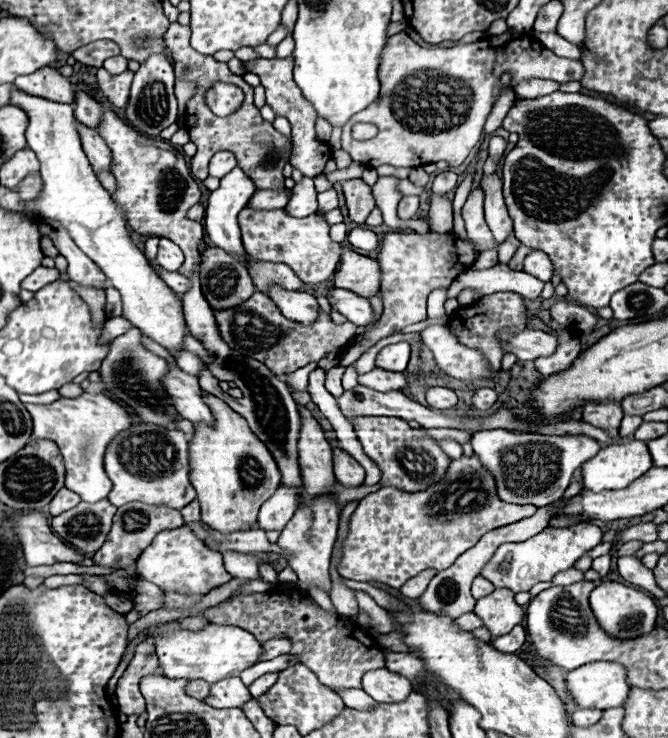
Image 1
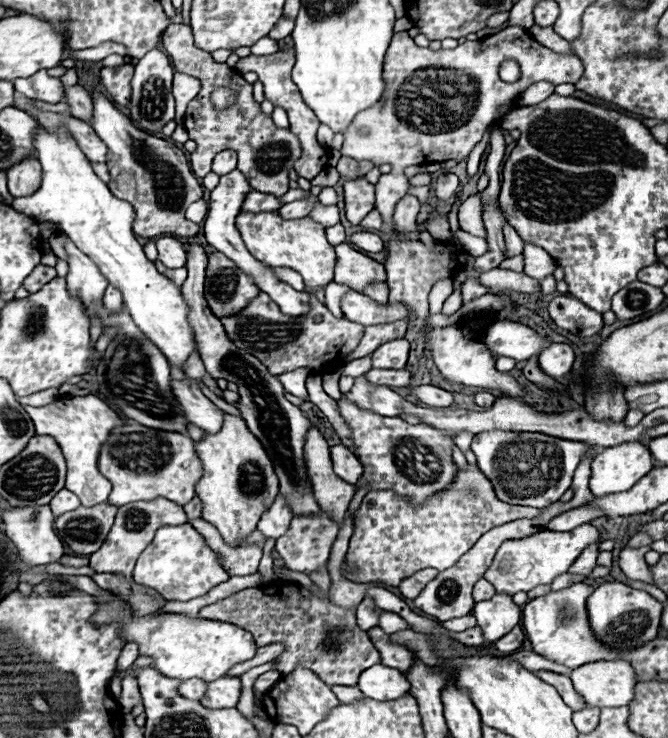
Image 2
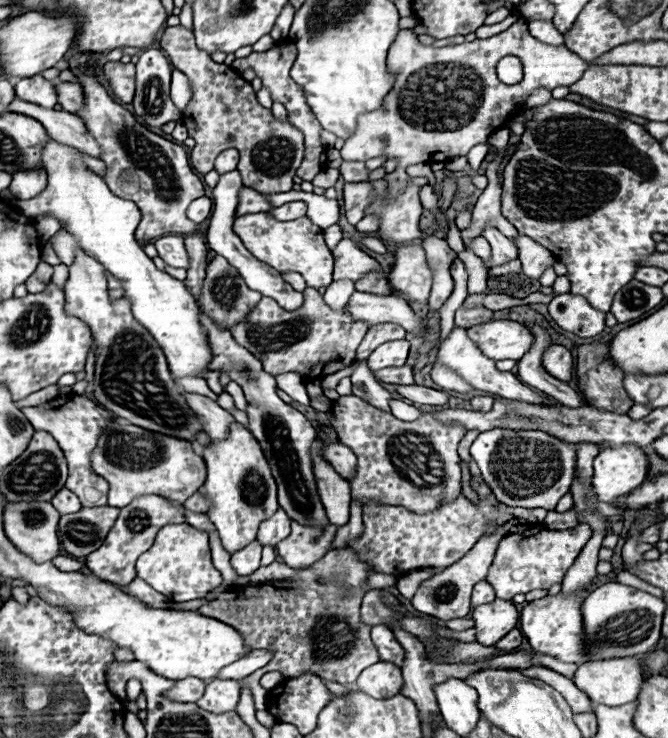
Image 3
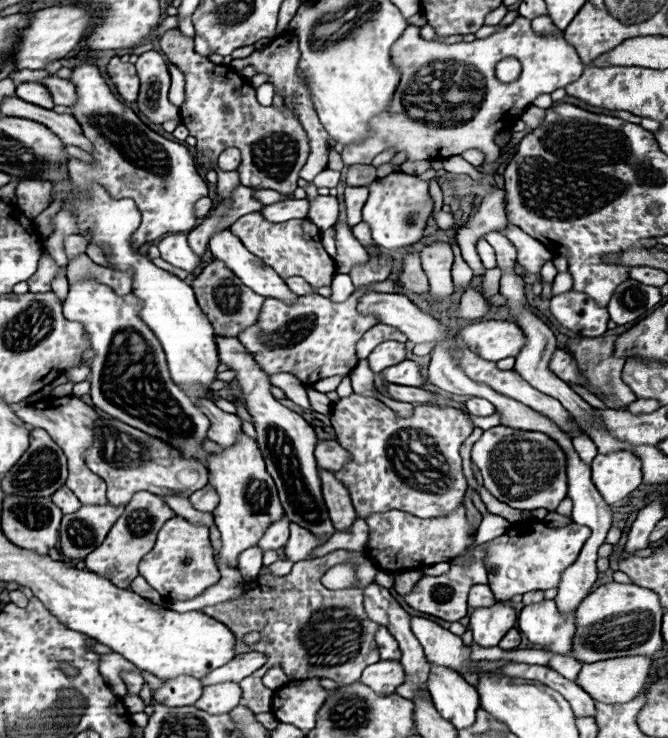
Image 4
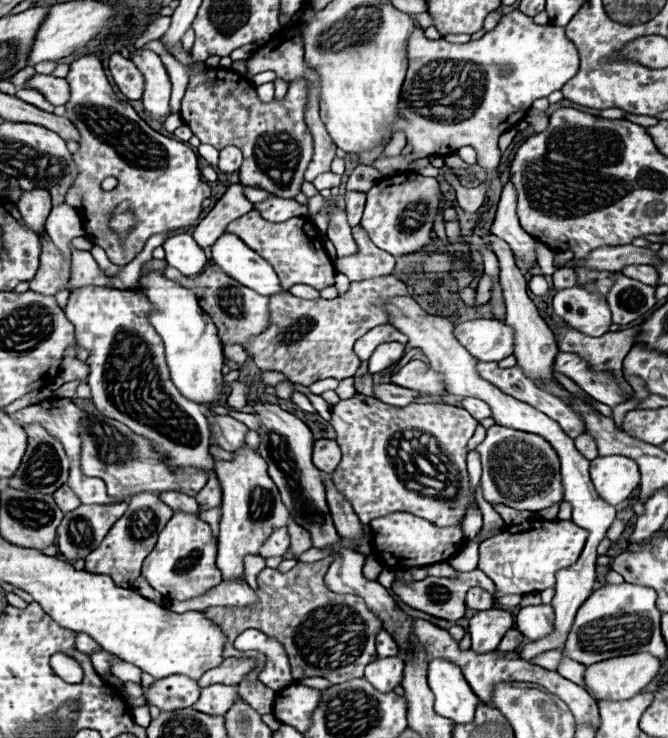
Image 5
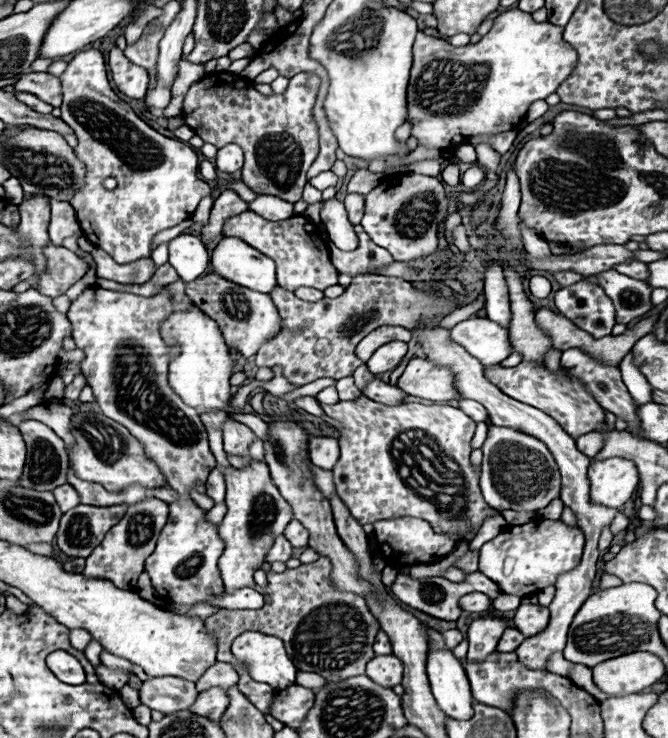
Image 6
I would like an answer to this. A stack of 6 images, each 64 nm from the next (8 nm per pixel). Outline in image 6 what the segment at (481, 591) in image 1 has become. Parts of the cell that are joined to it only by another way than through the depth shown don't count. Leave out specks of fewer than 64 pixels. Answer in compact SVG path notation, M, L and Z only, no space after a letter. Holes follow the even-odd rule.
M470 592L460 598L460 608L466 612L484 612L490 608L490 598L484 596L482 592Z

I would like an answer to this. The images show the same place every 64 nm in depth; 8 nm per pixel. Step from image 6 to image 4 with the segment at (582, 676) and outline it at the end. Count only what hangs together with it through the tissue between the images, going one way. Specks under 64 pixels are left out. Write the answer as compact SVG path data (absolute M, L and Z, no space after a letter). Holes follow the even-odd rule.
M558 654L558 656L554 656L554 660L550 662L550 668L556 670L558 674L562 674L564 678L576 680L582 664L580 664L578 660L574 660L572 656L560 656L560 654Z

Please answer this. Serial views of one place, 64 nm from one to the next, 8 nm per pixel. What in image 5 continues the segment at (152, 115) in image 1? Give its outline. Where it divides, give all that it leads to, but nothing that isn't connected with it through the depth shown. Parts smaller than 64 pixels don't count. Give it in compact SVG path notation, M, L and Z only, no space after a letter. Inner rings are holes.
M138 48L130 54L130 58L146 78L146 88L142 96L144 110L156 116L168 116L170 114L170 106L168 106L170 80L168 80L164 64L160 62L160 56L152 50Z

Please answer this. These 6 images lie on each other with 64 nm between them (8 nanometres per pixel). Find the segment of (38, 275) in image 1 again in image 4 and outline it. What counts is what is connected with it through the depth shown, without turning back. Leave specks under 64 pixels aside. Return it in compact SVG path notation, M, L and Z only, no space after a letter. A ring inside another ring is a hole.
M44 252L42 258L40 258L36 274L32 276L32 280L28 280L30 292L34 292L34 294L38 294L38 292L50 292L52 290L52 280L56 278L58 270L60 270L60 266L54 262L54 258Z

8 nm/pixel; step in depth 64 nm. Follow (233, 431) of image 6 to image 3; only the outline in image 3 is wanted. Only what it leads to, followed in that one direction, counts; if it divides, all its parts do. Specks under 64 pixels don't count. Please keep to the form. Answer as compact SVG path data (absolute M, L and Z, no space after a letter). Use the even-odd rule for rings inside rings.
M184 392L184 396L188 400L188 406L202 418L204 432L212 440L224 440L228 436L230 426L236 422L234 416L230 412L226 412L224 408L220 408L214 400L210 400L206 396L188 394L188 392Z

